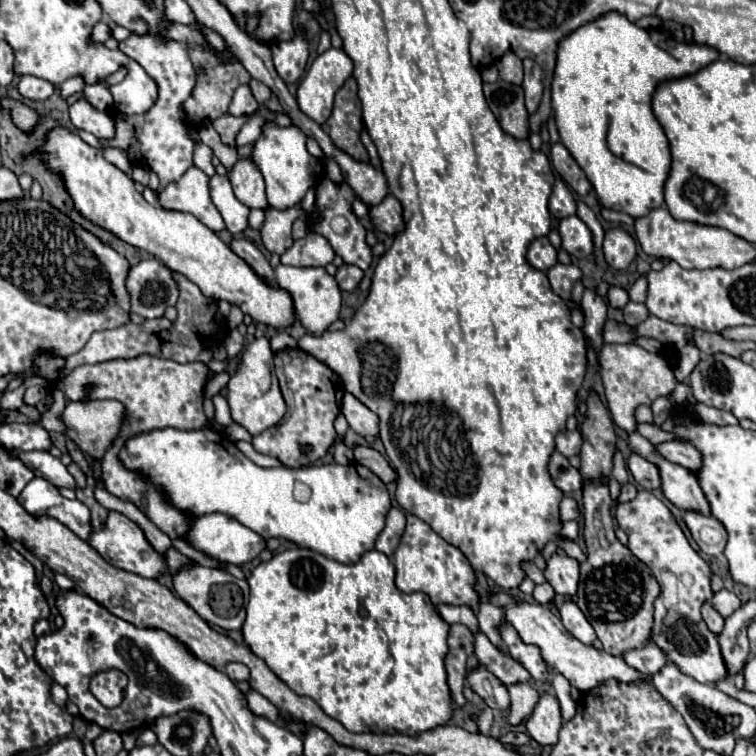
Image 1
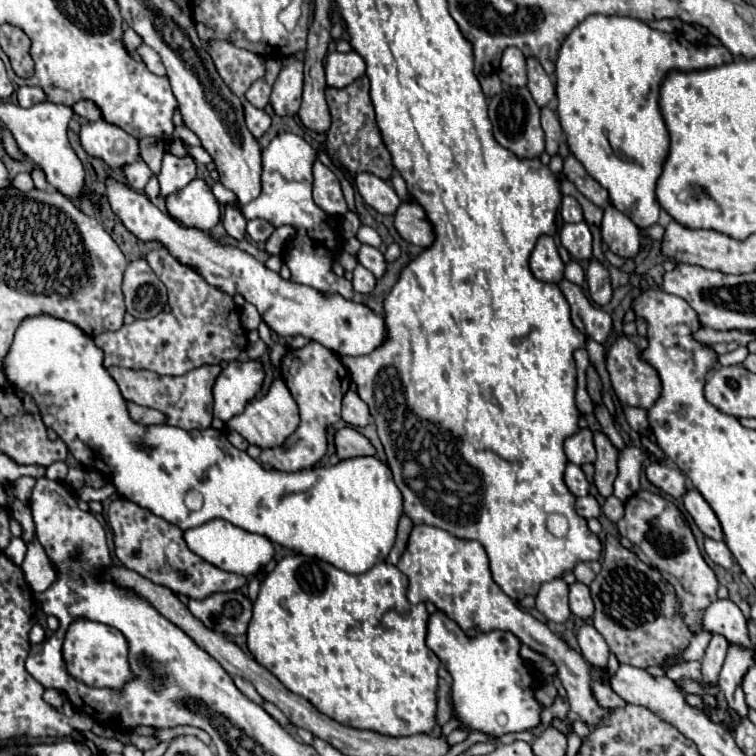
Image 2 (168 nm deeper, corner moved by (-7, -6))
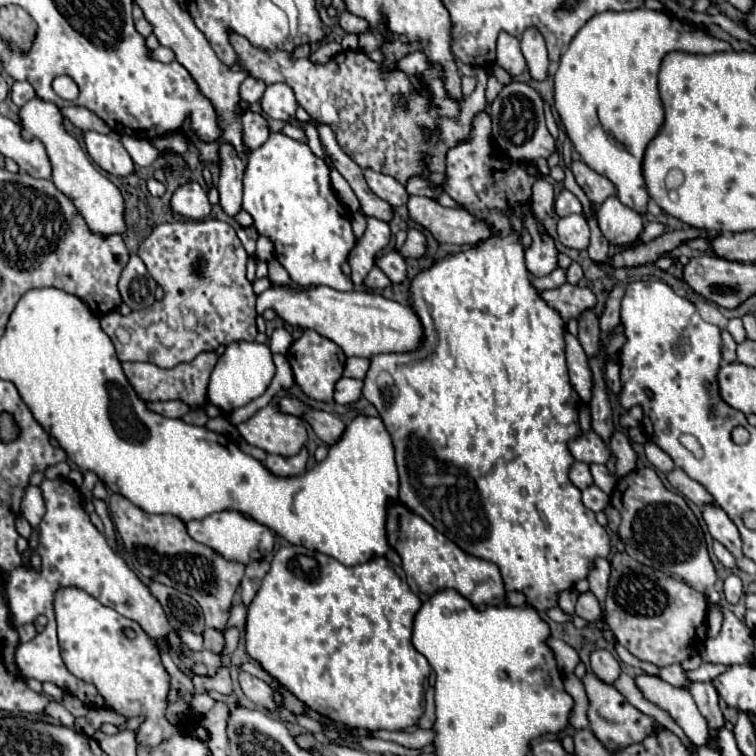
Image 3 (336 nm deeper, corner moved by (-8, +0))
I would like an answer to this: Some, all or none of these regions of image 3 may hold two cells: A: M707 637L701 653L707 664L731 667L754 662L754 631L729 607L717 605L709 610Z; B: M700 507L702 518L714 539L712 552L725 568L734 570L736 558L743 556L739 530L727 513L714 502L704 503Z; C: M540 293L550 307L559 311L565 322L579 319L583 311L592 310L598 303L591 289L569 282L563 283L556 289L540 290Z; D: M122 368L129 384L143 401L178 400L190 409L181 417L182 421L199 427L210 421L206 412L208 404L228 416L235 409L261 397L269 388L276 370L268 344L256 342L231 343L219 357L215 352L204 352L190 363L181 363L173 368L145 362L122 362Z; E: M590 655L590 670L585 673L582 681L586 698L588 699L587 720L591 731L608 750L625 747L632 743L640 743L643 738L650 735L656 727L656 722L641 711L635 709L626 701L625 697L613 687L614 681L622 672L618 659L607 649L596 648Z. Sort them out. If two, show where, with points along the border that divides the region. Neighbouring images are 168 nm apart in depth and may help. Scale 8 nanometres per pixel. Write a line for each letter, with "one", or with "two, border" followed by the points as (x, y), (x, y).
A: two, border (720, 606), (722, 623), (718, 633), (709, 639)
B: two, border (714, 540), (718, 540), (735, 558)
C: one
D: two, border (218, 357), (210, 372), (207, 384), (208, 403)
E: two, border (590, 669), (602, 680), (612, 684)

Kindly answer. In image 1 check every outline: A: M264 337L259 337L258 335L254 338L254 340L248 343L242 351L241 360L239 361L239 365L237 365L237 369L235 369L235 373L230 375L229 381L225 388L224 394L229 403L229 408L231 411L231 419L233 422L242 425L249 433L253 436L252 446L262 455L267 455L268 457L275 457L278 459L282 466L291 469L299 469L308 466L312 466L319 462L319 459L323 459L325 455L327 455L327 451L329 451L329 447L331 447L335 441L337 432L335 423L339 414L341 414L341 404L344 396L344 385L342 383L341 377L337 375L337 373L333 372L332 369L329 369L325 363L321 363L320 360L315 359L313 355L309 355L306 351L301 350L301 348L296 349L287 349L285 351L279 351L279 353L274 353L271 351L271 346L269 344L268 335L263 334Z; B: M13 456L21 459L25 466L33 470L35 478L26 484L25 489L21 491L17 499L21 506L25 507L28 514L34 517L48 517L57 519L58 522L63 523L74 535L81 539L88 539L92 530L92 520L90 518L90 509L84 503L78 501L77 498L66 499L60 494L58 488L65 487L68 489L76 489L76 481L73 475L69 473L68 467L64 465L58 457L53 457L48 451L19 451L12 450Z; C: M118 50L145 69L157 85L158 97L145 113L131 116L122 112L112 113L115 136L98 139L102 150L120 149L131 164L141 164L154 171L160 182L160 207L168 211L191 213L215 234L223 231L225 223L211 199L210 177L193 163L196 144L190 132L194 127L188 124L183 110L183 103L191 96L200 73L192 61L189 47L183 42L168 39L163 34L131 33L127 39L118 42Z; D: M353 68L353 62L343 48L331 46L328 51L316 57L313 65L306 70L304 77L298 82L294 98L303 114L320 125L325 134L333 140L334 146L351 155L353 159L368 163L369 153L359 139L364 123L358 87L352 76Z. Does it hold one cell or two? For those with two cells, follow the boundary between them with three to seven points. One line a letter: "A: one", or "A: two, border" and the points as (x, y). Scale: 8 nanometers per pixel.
A: two, border (274, 354), (273, 372), (284, 400), (285, 412), (278, 422), (253, 436)
B: two, border (35, 476), (46, 478), (57, 488)
C: two, border (193, 165), (176, 180), (160, 188)
D: two, border (351, 76), (333, 94), (330, 115), (320, 126)

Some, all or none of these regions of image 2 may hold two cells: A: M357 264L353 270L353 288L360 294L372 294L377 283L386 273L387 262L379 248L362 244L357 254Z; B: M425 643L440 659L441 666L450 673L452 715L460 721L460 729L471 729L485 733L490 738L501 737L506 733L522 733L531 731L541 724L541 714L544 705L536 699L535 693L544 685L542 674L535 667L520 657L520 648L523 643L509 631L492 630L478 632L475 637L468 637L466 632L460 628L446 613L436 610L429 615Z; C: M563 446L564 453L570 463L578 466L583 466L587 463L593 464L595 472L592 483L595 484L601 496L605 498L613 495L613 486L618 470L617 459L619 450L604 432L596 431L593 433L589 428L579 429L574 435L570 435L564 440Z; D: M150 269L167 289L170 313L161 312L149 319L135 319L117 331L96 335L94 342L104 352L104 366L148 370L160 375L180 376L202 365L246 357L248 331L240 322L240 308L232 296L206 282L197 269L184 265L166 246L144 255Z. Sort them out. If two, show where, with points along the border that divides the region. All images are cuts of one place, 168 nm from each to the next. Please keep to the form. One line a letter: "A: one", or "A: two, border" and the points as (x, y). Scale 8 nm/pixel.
A: two, border (357, 262), (368, 271), (378, 281)
B: one
C: two, border (593, 433), (592, 441), (596, 452), (593, 464)
D: one

